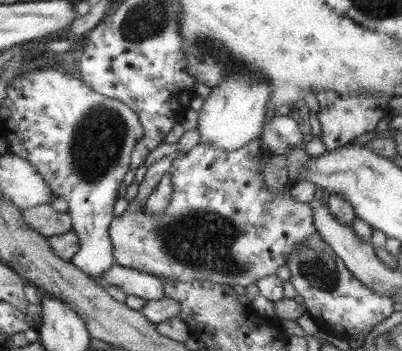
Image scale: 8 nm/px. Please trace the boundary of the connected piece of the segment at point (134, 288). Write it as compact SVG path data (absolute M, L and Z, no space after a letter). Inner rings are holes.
M116 263L100 277L98 285L102 285L102 287L116 285L126 295L134 295L134 297L140 297L146 301L160 301L166 297L164 285L156 277L152 277L148 273L134 271L134 269L122 269Z

